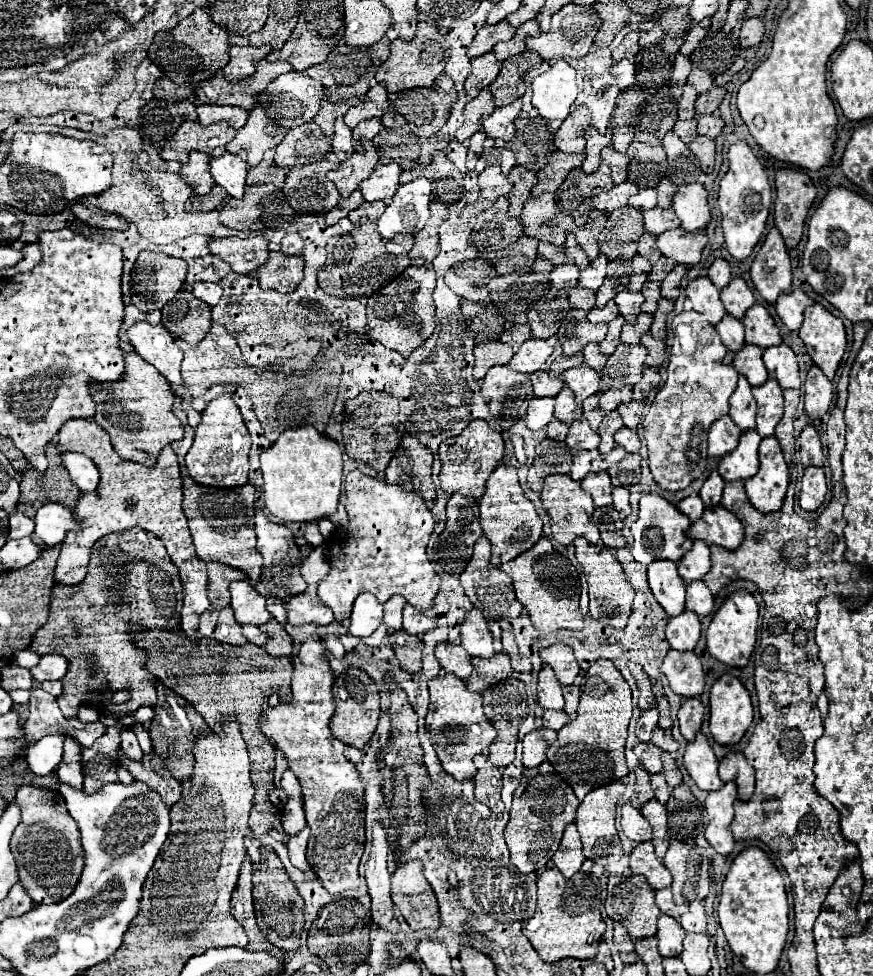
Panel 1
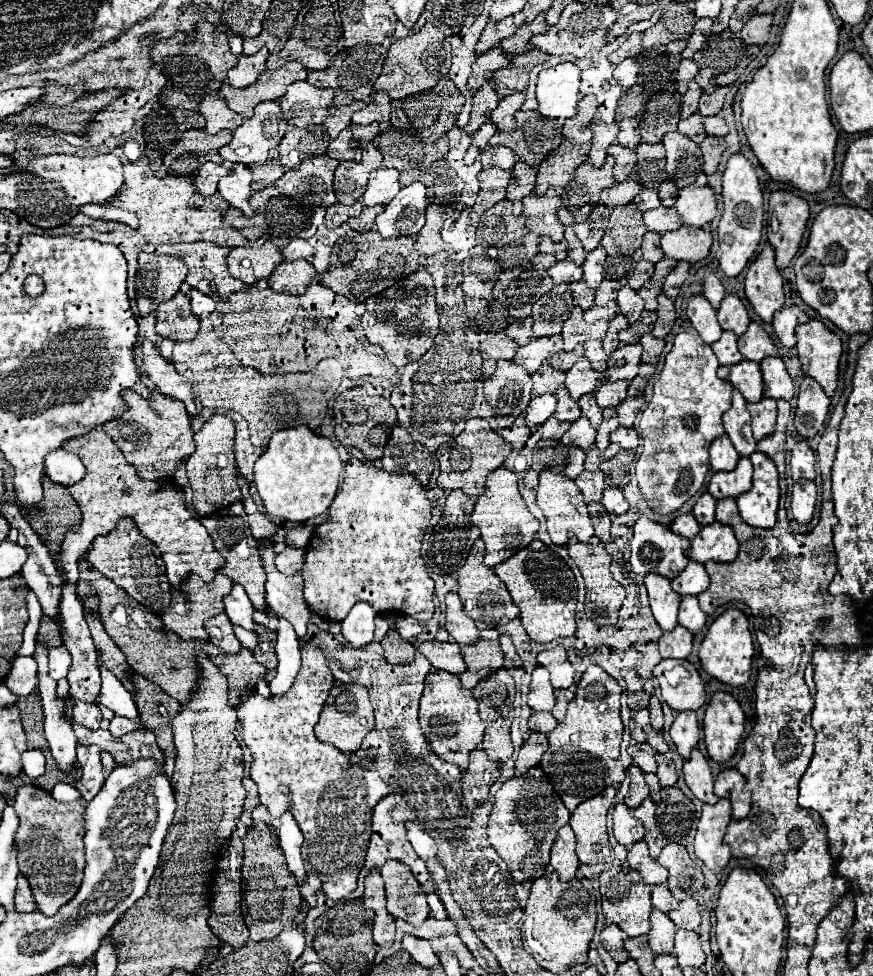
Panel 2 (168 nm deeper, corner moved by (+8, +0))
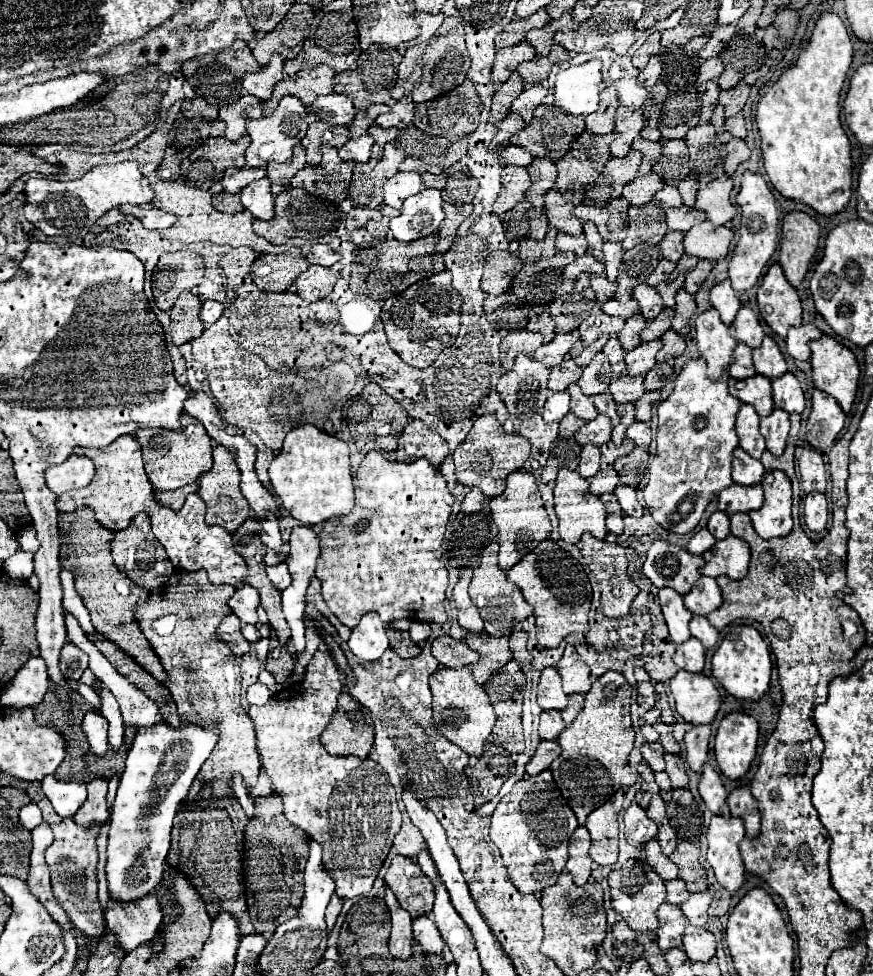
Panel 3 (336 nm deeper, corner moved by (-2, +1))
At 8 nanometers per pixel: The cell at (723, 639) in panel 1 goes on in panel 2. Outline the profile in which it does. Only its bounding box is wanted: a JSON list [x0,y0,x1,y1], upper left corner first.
[699,609,755,687]

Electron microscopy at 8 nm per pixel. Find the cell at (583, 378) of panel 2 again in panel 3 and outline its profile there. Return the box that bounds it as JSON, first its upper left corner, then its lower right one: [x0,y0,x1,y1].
[579,352,611,396]

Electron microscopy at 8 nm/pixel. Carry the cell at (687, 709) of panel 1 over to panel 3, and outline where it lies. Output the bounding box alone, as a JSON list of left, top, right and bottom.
[685,724,711,772]

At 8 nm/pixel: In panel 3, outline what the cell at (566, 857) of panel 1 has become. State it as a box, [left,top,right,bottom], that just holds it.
[567,826,593,886]

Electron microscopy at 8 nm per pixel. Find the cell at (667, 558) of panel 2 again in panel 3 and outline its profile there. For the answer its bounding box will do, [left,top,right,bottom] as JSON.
[643,538,701,594]

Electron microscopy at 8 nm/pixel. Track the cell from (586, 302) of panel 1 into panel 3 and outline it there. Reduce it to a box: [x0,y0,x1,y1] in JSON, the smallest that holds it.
[591,274,615,304]

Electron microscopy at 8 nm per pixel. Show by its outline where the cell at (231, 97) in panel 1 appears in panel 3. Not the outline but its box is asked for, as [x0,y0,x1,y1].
[261,64,335,114]

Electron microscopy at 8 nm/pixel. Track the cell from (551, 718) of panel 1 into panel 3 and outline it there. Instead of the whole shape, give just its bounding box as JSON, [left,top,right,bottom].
[539,710,565,740]

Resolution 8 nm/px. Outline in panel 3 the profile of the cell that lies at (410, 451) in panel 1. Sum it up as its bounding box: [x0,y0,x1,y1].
[397,420,447,466]

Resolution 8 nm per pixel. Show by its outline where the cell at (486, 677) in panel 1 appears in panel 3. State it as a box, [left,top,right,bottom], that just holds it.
[465,632,513,686]

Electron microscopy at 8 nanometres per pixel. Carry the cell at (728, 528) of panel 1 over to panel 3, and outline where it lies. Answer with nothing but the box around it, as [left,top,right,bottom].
[703,534,749,580]

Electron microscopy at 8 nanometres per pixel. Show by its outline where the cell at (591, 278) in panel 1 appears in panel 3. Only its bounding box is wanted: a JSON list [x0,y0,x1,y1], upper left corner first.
[603,242,621,282]

